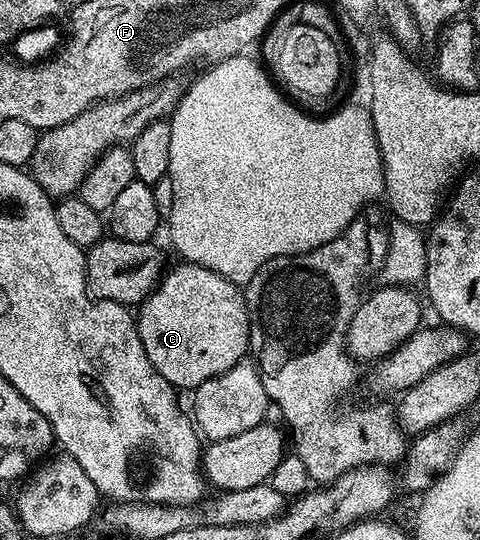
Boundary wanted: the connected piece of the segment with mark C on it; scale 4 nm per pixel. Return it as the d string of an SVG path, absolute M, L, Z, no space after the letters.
M180 265L166 269L156 288L140 303L135 321L155 372L175 388L189 392L203 380L227 372L250 353L249 313L242 287L202 266Z

